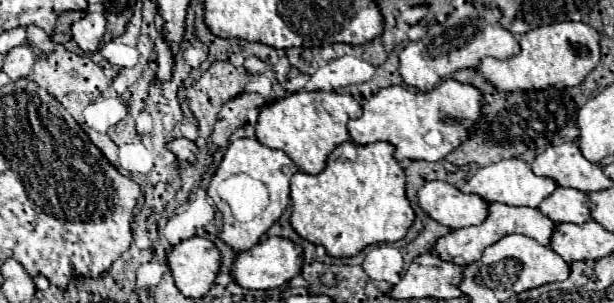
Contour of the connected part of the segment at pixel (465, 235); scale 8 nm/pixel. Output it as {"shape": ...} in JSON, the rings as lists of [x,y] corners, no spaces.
{"shape":[[[491,202],[489,204],[489,214],[485,218],[485,222],[481,222],[479,226],[469,226],[469,228],[459,228],[459,230],[451,230],[449,234],[441,236],[435,240],[435,244],[431,246],[431,254],[445,260],[445,262],[453,262],[453,264],[461,264],[467,266],[471,262],[477,262],[483,254],[483,250],[491,244],[495,244],[499,238],[507,236],[507,234],[523,234],[529,236],[533,240],[537,240],[539,244],[547,246],[551,240],[555,224],[541,214],[537,208],[515,208],[515,206],[507,206],[507,204],[499,204],[499,202]]]}

